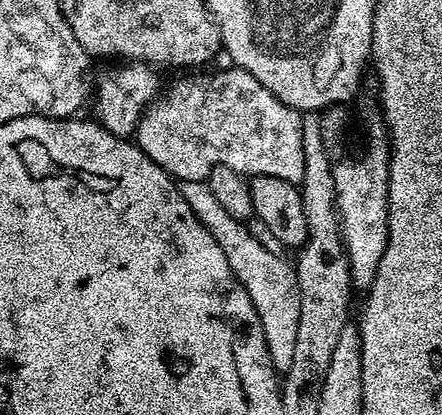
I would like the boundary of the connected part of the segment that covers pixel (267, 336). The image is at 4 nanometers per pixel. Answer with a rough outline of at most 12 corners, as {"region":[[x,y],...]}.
{"region":[[207,181],[180,182],[262,324],[273,368],[294,360],[291,261],[229,216]]}

